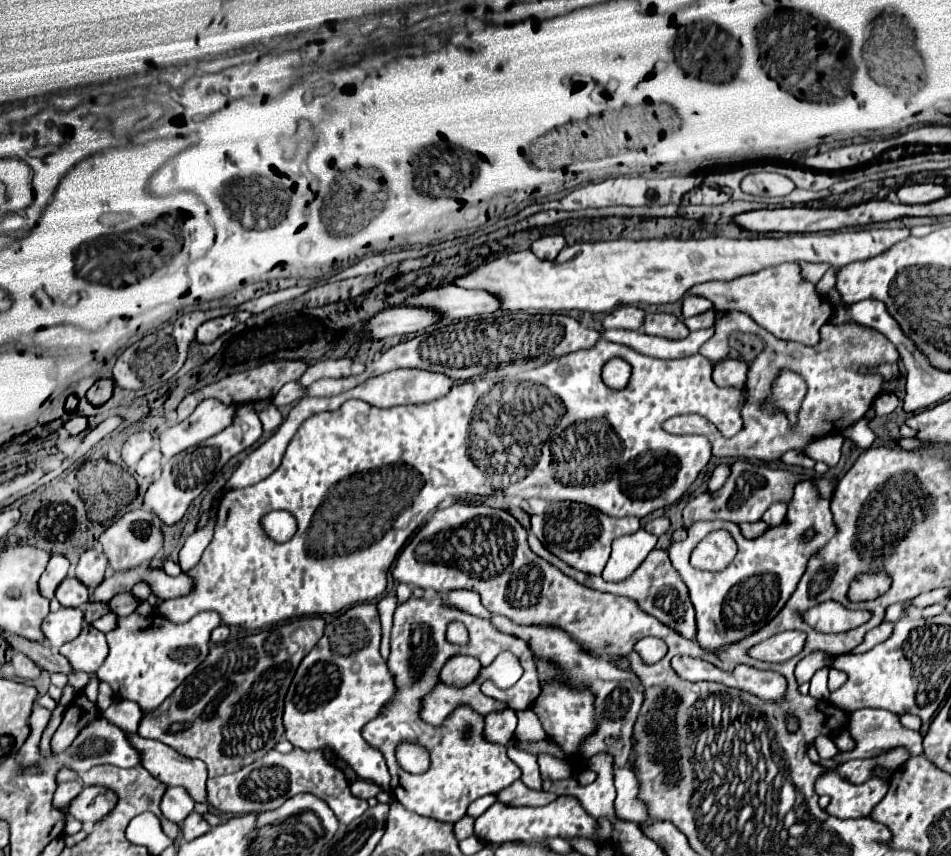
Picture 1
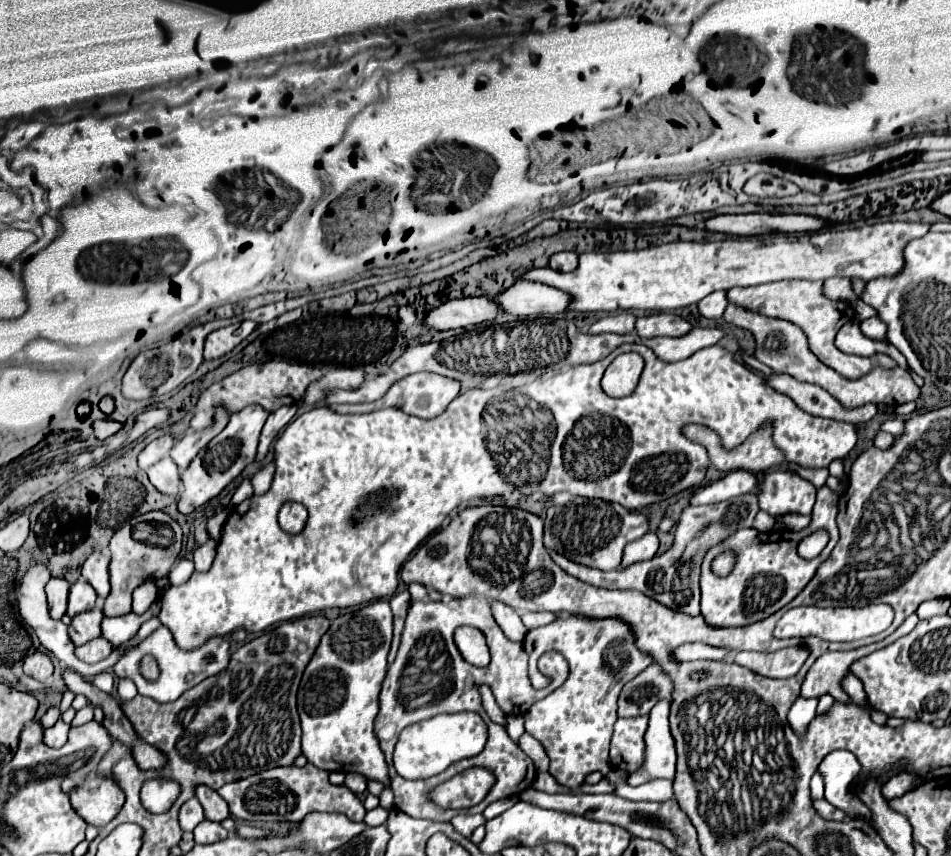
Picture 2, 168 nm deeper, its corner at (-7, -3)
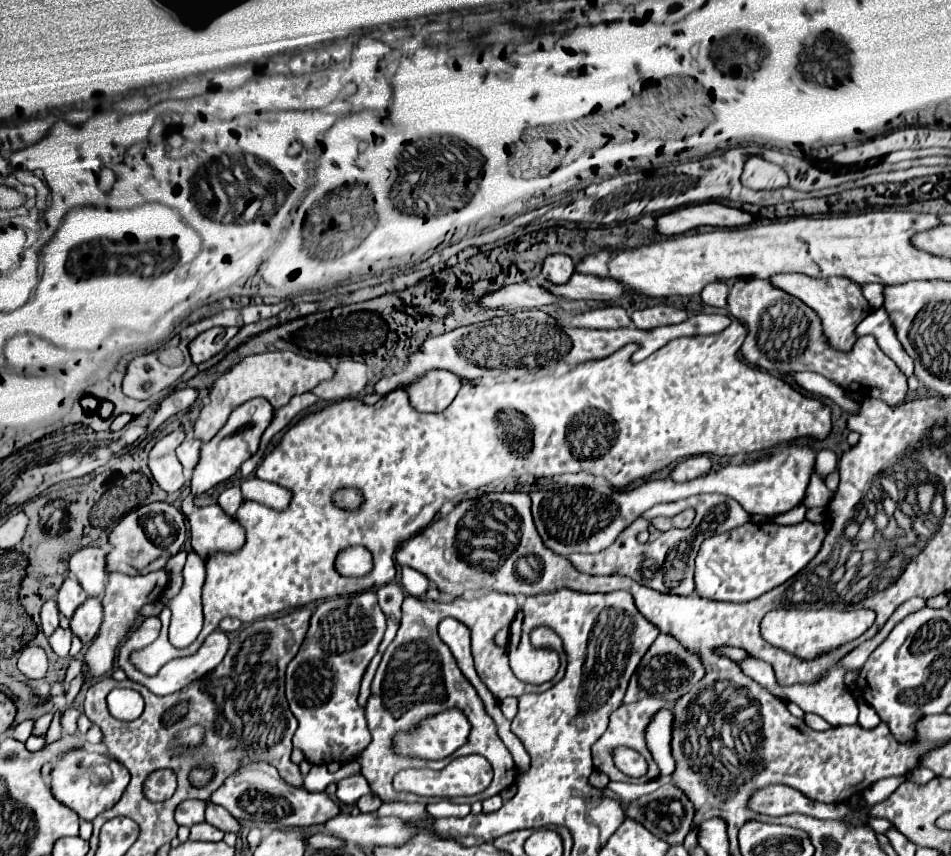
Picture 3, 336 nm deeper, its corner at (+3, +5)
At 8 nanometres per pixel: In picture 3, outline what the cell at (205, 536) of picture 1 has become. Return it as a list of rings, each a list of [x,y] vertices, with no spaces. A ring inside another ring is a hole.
[[[188,553],[186,567],[182,571],[184,585],[176,597],[168,601],[172,611],[170,643],[174,647],[188,647],[202,629],[202,585],[206,581],[206,567],[196,553]]]

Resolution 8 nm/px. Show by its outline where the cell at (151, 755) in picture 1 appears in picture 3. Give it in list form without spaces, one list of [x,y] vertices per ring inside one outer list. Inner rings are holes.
[[[208,803],[208,809],[206,809],[206,821],[210,825],[214,825],[216,829],[224,831],[224,833],[238,833],[240,831],[240,823],[220,805],[214,805],[214,803]]]

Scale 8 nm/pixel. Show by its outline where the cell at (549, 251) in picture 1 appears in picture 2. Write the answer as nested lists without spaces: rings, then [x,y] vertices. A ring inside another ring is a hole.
[[[560,251],[550,257],[550,267],[554,271],[566,273],[566,271],[572,271],[576,265],[578,265],[578,255],[574,251]]]

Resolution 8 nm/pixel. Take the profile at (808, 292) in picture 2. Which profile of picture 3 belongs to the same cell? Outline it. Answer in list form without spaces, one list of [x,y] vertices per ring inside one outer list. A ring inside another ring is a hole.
[[[788,273],[788,275],[776,275],[770,279],[774,285],[778,285],[780,289],[792,293],[794,297],[800,297],[806,305],[810,305],[822,319],[824,325],[824,333],[830,341],[832,347],[836,349],[844,349],[850,351],[852,345],[856,343],[856,325],[872,311],[868,301],[862,295],[862,285],[854,283],[852,279],[846,277],[830,277],[830,279],[814,279],[802,273]]]

